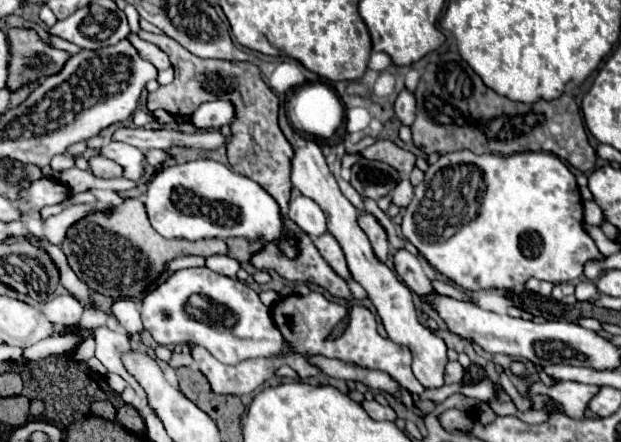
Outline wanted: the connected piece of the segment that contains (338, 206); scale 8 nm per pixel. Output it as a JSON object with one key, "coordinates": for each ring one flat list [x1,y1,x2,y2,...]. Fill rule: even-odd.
{"coordinates":[[304,140,302,146,294,148,294,156,292,156,292,174,290,174,292,186,298,188,304,196,312,198,324,212,326,220,328,220,328,232,338,240,338,244,344,250,346,262,348,262,348,270,352,274,352,278,368,292,370,302,376,306,384,328,388,332,388,338,400,346,408,346,412,352,412,372,414,376,420,380,420,384,424,388,438,388,444,384,444,366,446,366,446,344,432,334,432,330,428,330,426,326,422,326,418,322,418,312,414,308,412,302,412,292,408,286,404,286,396,274,376,258,368,236,364,234,364,230,358,226,358,210,342,196,334,174,330,172,324,154,320,150,320,146,312,140]]}

